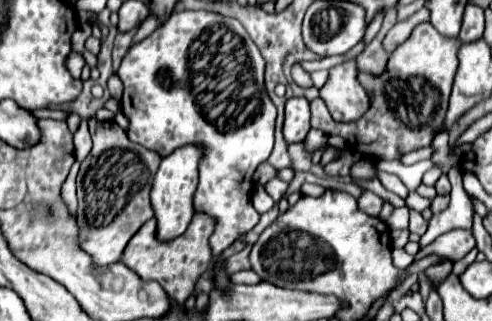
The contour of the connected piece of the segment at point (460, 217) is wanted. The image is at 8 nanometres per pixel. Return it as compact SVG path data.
M450 169L448 171L448 179L452 183L452 191L450 191L450 205L440 211L434 213L432 219L428 221L428 231L420 237L418 245L420 249L424 249L426 245L430 245L434 241L434 237L440 237L442 233L448 233L452 229L464 227L464 229L472 229L472 217L474 217L474 205L468 199L468 195L464 193L462 187L462 175L458 169Z

